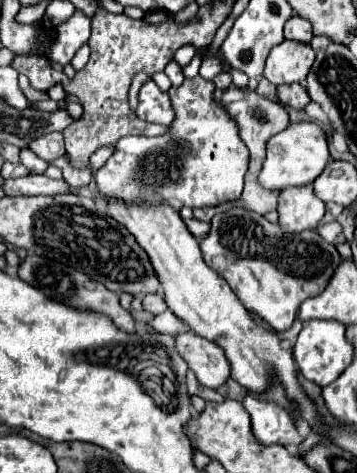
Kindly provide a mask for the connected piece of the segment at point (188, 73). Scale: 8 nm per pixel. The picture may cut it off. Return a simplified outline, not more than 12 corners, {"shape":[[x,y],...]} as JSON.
{"shape":[[197,51],[191,62],[182,68],[184,76],[197,76],[202,58]]}

